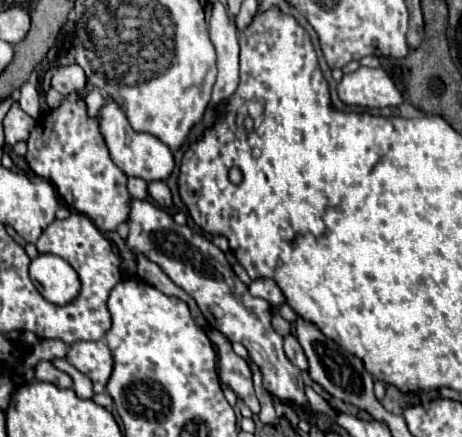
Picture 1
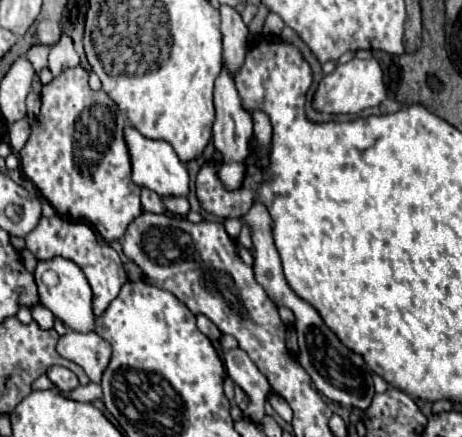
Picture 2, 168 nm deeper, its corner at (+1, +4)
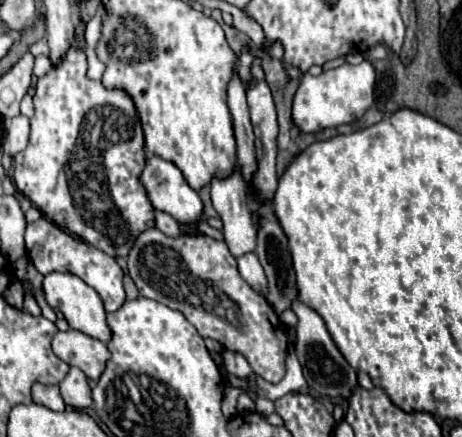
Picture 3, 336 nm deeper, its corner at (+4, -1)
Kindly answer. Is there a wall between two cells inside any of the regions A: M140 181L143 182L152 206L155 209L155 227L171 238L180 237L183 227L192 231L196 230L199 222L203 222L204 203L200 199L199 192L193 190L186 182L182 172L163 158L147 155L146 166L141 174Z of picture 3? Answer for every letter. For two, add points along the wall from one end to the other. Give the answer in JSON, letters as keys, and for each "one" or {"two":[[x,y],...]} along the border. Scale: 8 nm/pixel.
{"A":{"two":[[155,211],[169,213],[183,226]]}}

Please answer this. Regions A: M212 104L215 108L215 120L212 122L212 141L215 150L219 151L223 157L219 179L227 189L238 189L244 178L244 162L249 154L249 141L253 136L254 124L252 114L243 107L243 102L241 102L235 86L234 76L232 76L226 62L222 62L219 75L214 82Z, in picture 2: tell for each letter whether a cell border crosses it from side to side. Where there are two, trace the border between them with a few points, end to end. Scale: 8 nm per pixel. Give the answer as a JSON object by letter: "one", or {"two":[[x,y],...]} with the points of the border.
{"A":"one"}

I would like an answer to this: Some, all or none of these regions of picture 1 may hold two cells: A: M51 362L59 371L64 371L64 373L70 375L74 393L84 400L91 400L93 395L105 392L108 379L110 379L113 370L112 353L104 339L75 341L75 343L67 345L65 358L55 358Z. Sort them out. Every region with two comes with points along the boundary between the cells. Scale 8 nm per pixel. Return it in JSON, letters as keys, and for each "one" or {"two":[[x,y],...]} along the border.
{"A":{"two":[[65,357],[89,378],[95,393]]}}

